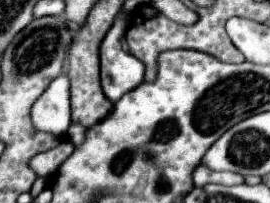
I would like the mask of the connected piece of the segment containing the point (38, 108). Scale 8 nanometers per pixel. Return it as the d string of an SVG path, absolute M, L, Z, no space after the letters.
M58 76L50 82L31 108L31 120L36 130L66 136L70 128L70 98L68 78Z

